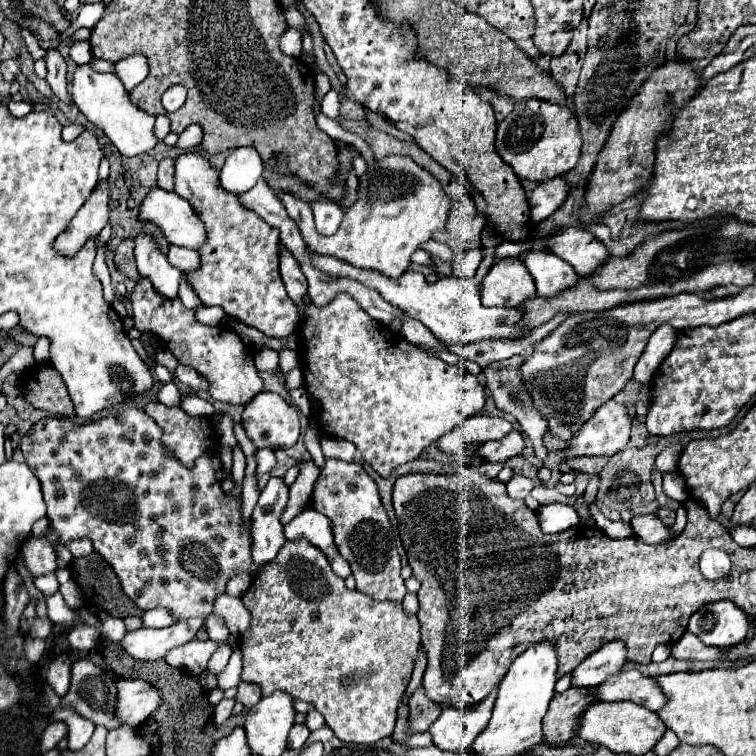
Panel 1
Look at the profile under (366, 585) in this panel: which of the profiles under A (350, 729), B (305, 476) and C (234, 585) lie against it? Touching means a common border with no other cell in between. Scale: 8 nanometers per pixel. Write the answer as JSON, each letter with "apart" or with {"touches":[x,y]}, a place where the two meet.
{"A":{"touches":[377,599]},"B":{"touches":[312,489]},"C":"apart"}

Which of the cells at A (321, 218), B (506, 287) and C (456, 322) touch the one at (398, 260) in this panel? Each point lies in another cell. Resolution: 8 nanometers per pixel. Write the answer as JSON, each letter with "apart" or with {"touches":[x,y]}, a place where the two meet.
{"A":{"touches":[315,225]},"B":"apart","C":{"touches":[359,267]}}

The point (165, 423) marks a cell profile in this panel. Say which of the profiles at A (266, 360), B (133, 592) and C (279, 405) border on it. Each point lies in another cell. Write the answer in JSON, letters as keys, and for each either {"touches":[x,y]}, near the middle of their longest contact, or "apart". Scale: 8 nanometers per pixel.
{"A":"apart","B":{"touches":[164,446]},"C":"apart"}

